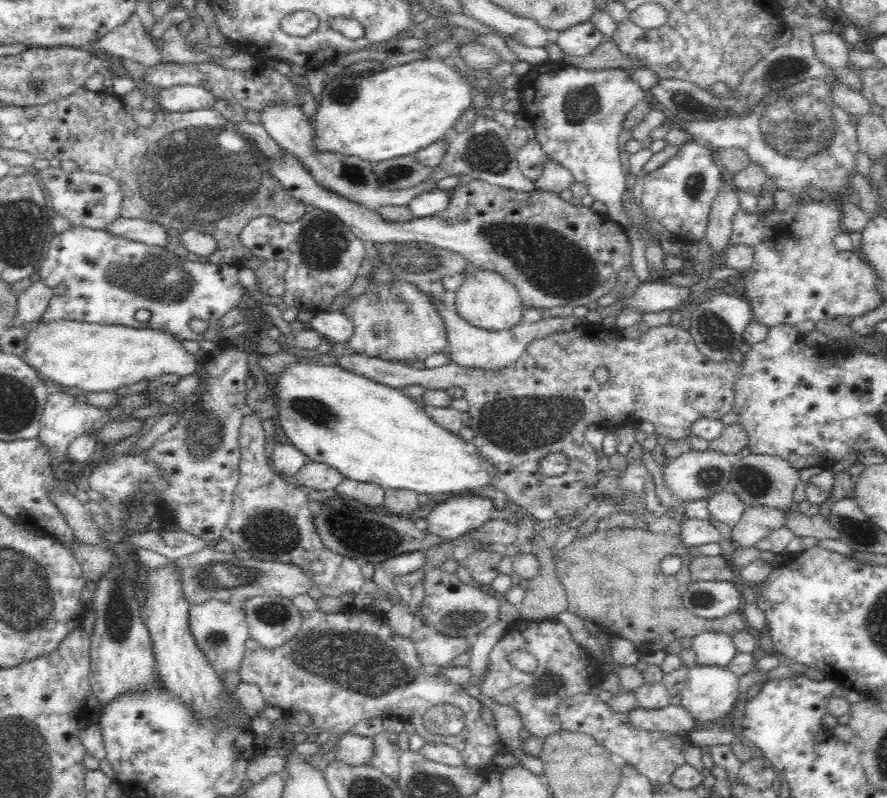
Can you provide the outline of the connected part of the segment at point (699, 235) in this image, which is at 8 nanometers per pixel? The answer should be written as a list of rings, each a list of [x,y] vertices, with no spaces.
[[[688,140],[678,146],[676,154],[658,169],[643,175],[643,208],[684,243],[702,241],[706,235],[709,212],[721,187],[720,166],[715,158],[715,150],[701,142]]]

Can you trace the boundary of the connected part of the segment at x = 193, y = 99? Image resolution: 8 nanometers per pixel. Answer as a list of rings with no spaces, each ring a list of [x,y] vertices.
[[[174,86],[160,89],[156,96],[158,107],[168,112],[187,113],[212,109],[217,99],[200,86]]]

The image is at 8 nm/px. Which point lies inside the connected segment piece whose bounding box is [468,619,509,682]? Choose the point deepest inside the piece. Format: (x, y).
(483, 643)

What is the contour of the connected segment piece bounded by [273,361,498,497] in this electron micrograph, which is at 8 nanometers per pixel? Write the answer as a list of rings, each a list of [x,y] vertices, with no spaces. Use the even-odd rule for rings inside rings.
[[[314,361],[291,364],[285,371],[273,375],[278,382],[276,409],[282,429],[310,461],[326,464],[340,471],[346,479],[373,483],[388,488],[412,490],[421,496],[434,494],[472,494],[474,489],[492,487],[498,471],[483,460],[478,447],[434,422],[425,408],[412,401],[399,389],[371,381],[339,365],[326,366]]]

